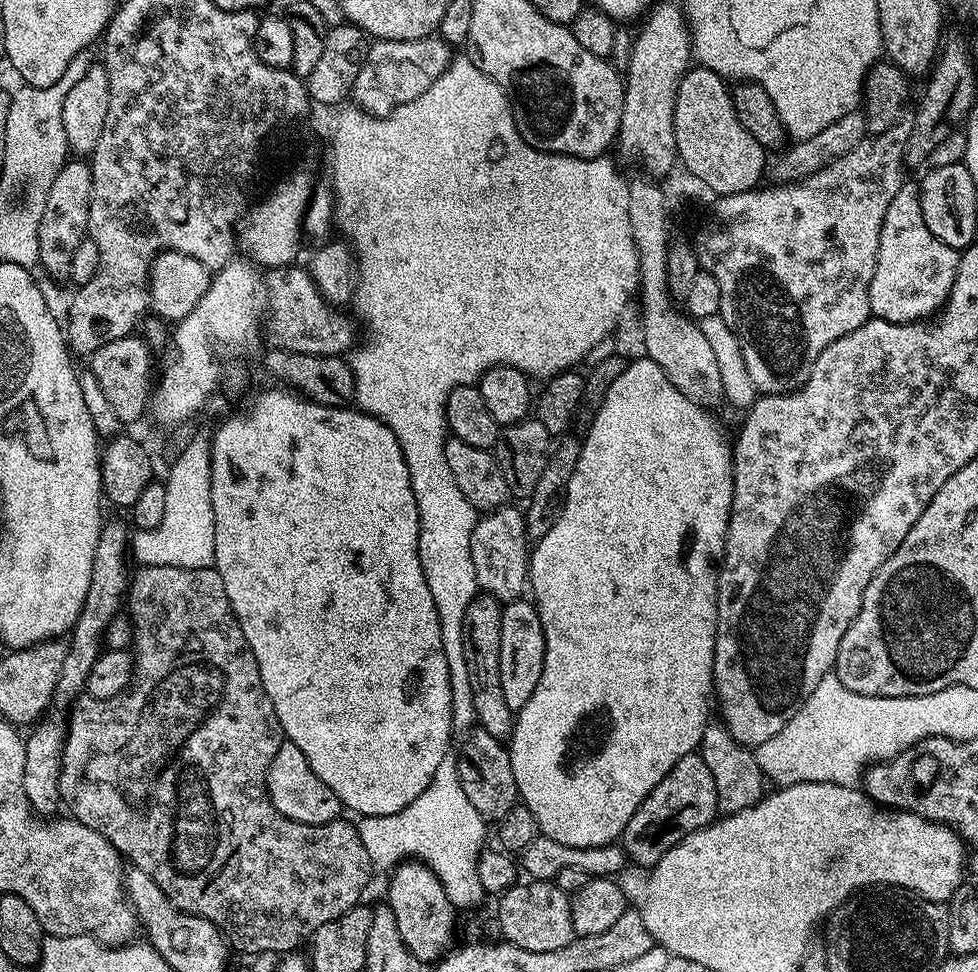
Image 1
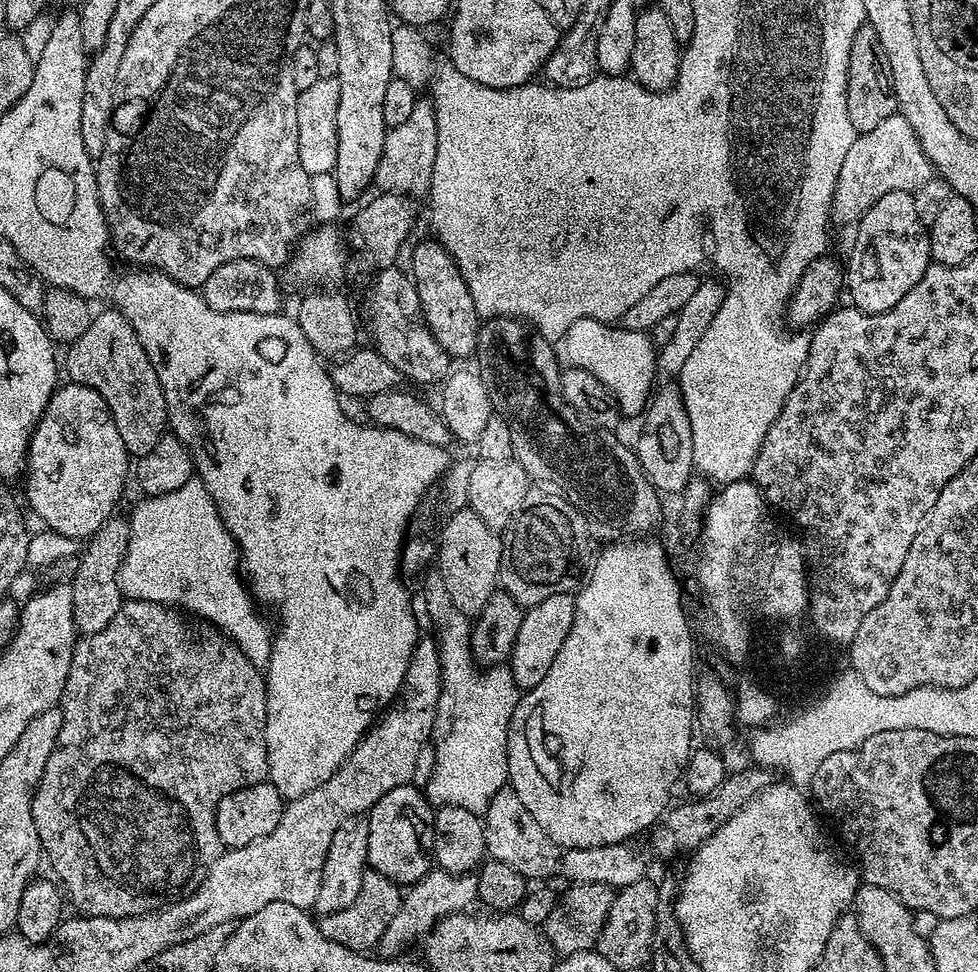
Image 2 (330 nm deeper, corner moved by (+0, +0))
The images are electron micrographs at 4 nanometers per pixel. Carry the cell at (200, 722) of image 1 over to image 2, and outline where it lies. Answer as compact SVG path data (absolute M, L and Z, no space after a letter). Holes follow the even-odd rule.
M125 599L118 614L106 630L89 636L81 635L76 641L70 662L70 674L64 687L62 711L64 721L58 734L56 749L46 762L36 793L32 796L32 817L38 830L43 855L52 863L55 879L62 885L67 899L77 913L86 916L130 918L154 912L193 892L205 878L208 870L222 855L220 835L216 829L216 807L222 798L251 784L261 783L268 775L266 750L266 676L263 671L242 654L242 650L215 627L187 624L179 611L163 604L145 600Z

